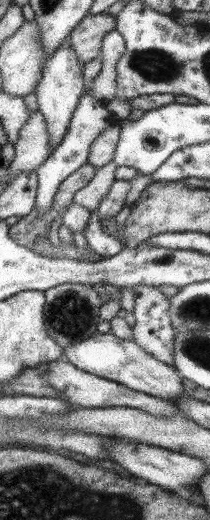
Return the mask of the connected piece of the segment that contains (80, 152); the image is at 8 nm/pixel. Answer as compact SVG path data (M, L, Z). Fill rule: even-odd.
M83 94L80 97L77 106L73 110L73 115L65 131L65 134L59 141L59 146L53 148L53 154L38 166L34 173L37 179L36 197L34 208L39 215L44 215L50 207L53 200L53 193L56 192L58 184L65 180L72 172L75 172L82 164L85 164L89 157L89 147L91 142L101 134L109 125L113 125L115 120L119 120L105 110L105 103L89 94Z

